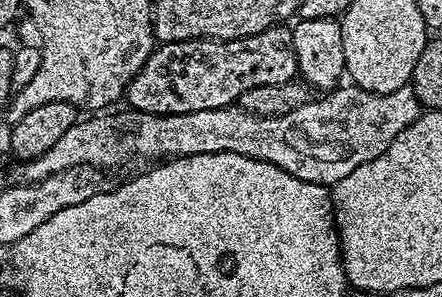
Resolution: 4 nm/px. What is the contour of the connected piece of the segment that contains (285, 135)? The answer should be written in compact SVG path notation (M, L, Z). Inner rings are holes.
M352 84L342 85L340 88L326 93L324 96L318 97L318 100L310 100L307 104L303 104L303 108L295 108L295 112L287 112L283 116L255 116L251 112L242 110L240 105L224 106L223 108L207 108L203 112L183 112L182 114L144 114L141 110L132 108L126 109L126 114L109 114L113 112L105 112L100 116L89 116L86 120L79 120L71 128L67 128L67 133L55 143L55 148L51 148L41 158L35 158L24 163L26 183L39 182L49 177L52 174L63 172L65 169L75 168L77 165L95 166L98 168L114 168L113 166L121 166L124 162L129 162L133 157L137 158L157 158L153 160L165 160L176 157L186 158L187 156L195 156L196 154L214 154L215 152L235 152L239 156L251 156L255 160L263 160L275 164L279 168L283 168L283 172L287 172L291 176L295 176L299 180L307 180L316 186L324 186L332 188L337 181L343 180L348 173L354 172L355 168L359 168L361 164L367 164L368 161L375 160L388 147L395 136L399 136L399 132L403 132L411 124L415 124L415 120L421 113L423 107L421 101L415 96L412 85L399 88L395 92L387 92L386 94L372 94L366 90L360 90L358 86Z

